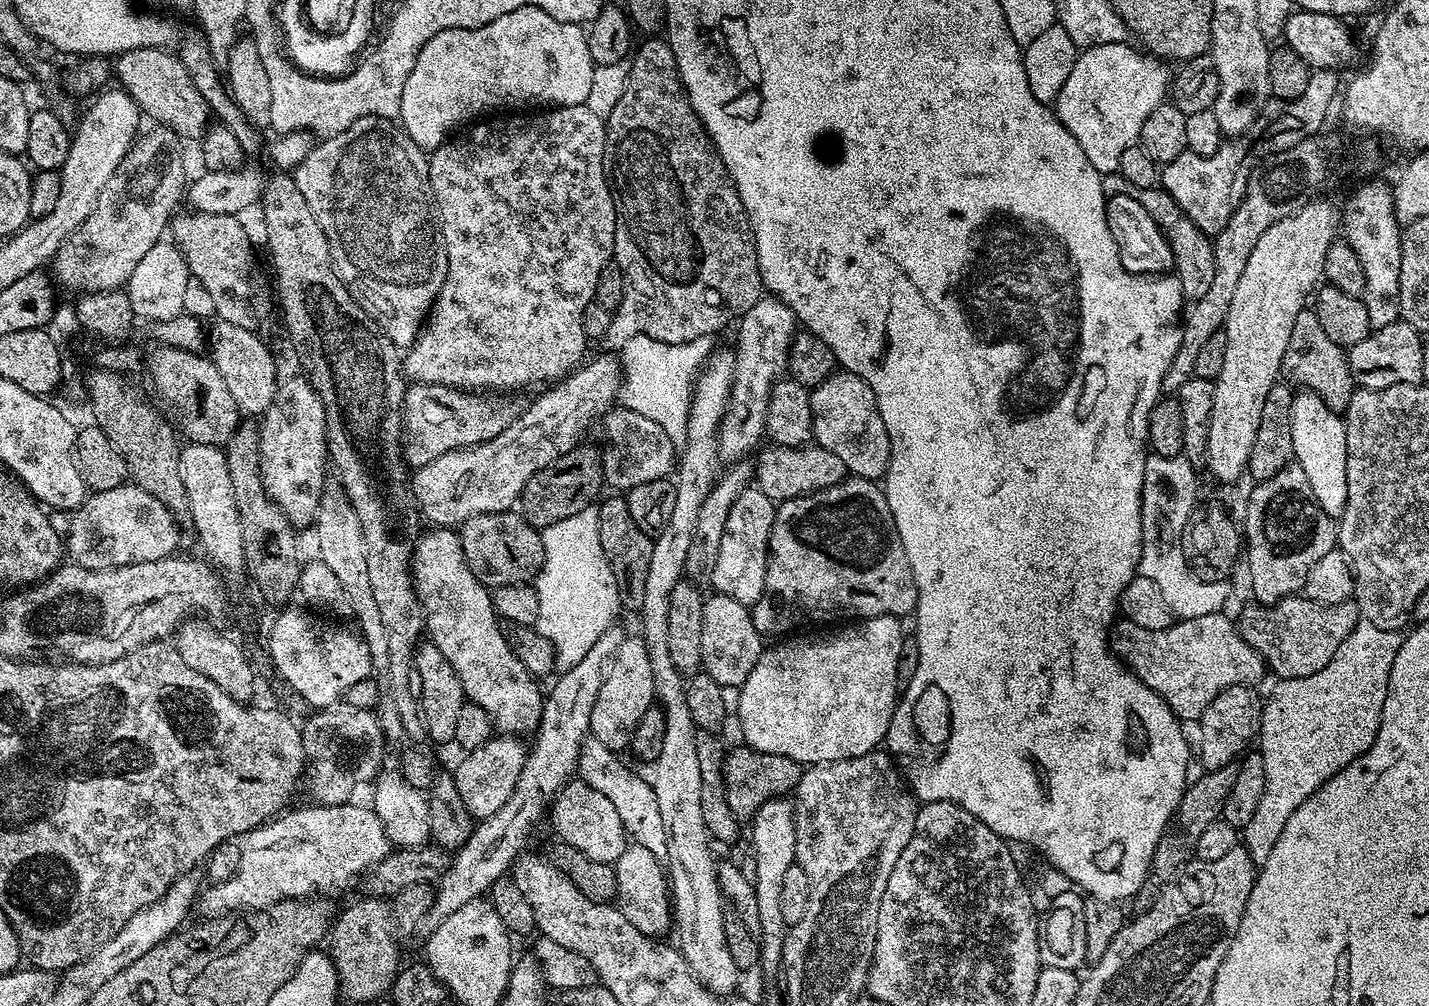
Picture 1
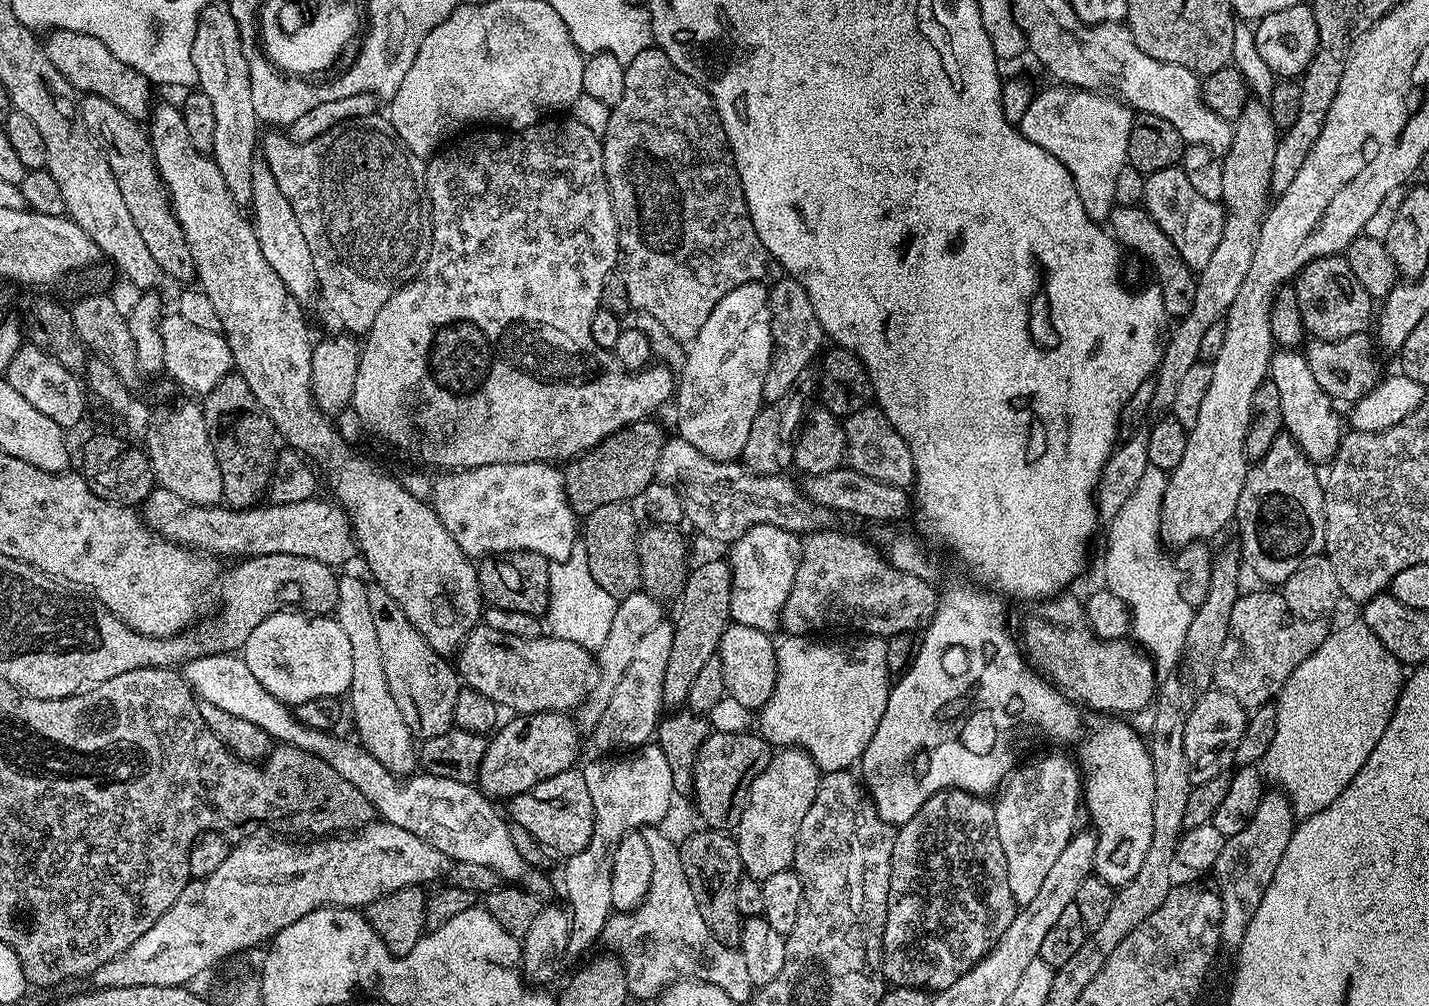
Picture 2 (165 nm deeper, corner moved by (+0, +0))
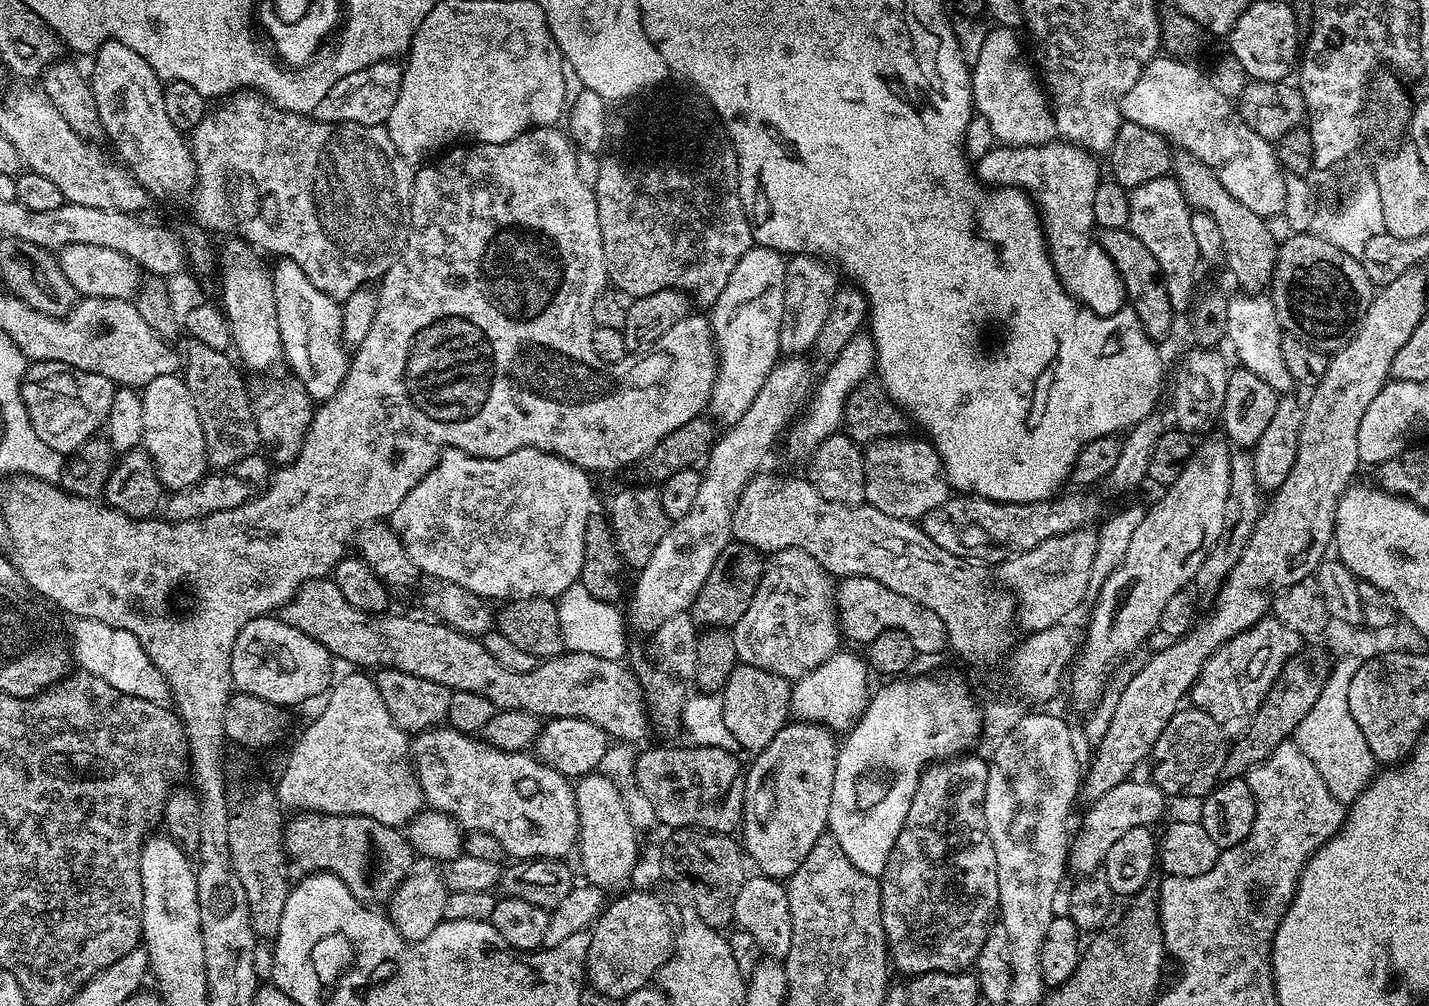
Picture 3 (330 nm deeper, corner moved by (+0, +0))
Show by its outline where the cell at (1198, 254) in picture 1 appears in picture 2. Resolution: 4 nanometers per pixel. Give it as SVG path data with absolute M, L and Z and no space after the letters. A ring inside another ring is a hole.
M1143 206L1113 207L1106 224L1117 245L1123 246L1125 249L1127 249L1126 247L1133 248L1152 267L1152 272L1156 275L1157 280L1155 283L1162 294L1164 309L1168 312L1169 317L1183 318L1186 314L1190 314L1190 310L1194 306L1197 273L1192 272L1190 266L1186 266L1186 262L1182 262L1182 254L1178 254L1174 242L1170 242L1170 238L1166 238L1166 234L1162 234L1162 226L1158 226L1158 222L1154 222L1148 209Z

